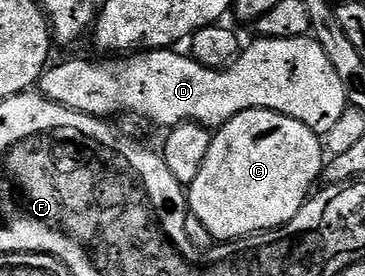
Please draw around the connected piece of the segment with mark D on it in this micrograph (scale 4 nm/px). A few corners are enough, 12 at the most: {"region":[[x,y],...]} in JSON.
{"region":[[312,36],[223,69],[172,48],[49,65],[38,90],[100,119],[219,128],[273,110],[328,135],[349,105]]}

